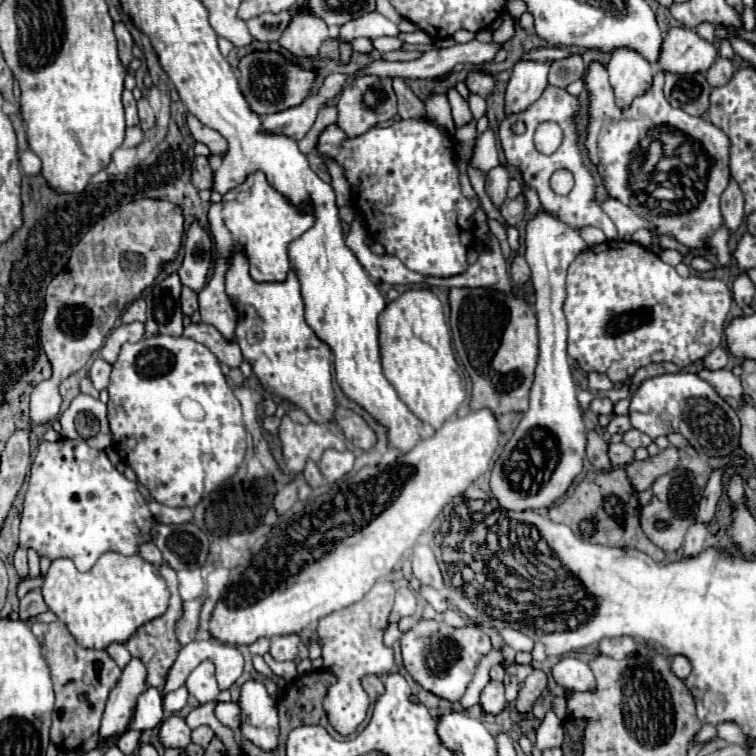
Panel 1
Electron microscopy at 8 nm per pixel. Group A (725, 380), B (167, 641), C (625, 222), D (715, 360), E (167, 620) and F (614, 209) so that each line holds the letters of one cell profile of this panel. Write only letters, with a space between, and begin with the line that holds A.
A
B E
C F
D

